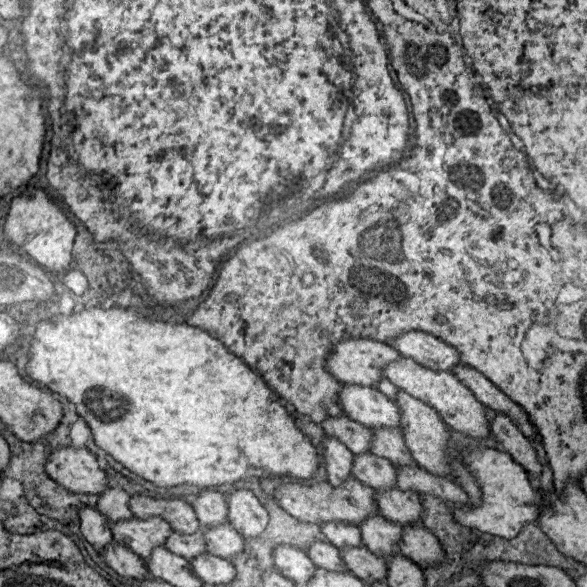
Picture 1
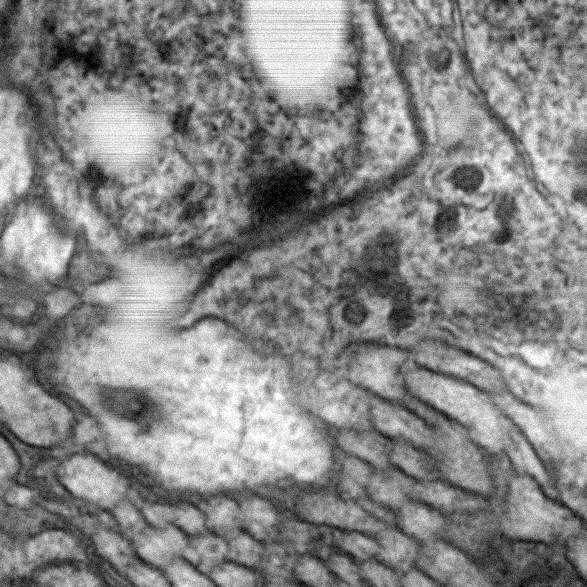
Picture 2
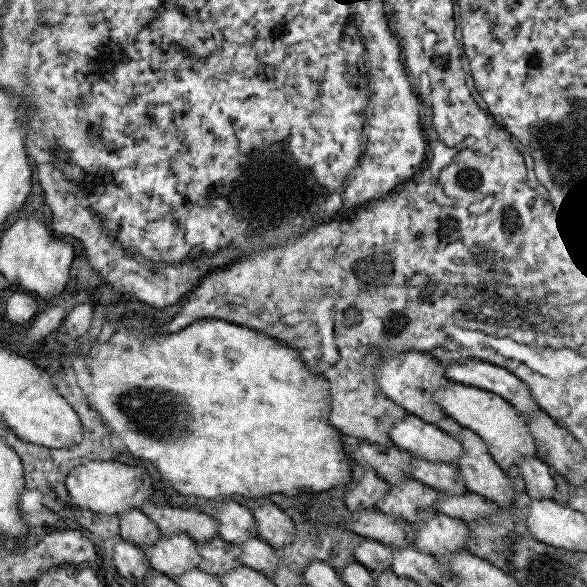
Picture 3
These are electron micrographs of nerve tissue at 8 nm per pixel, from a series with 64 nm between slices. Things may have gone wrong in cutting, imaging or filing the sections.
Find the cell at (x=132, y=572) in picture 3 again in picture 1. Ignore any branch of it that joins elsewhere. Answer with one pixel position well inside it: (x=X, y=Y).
(x=96, y=529)

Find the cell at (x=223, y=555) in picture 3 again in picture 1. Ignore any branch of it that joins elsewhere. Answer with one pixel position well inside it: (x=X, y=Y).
(x=182, y=545)

